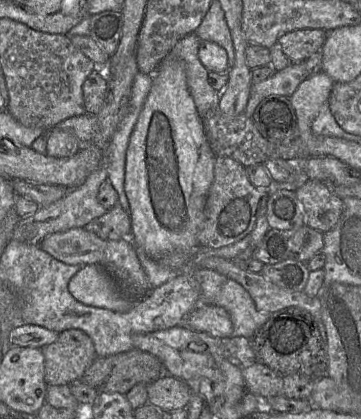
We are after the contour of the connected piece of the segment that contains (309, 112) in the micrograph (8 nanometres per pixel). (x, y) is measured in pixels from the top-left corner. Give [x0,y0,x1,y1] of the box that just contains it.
[290,71,334,146]

